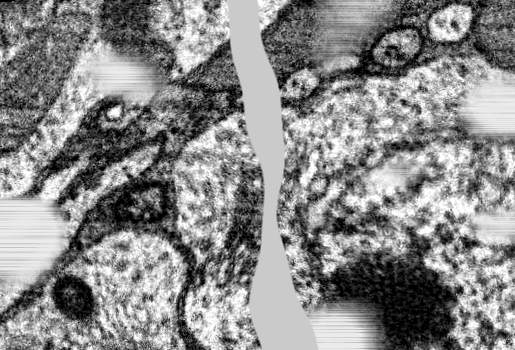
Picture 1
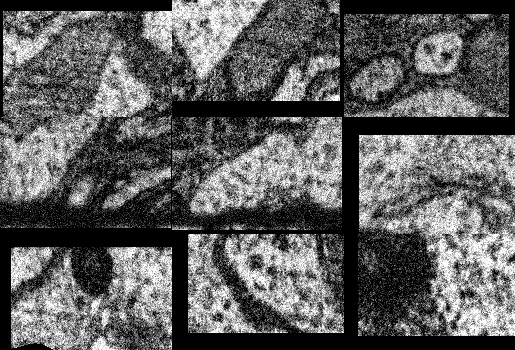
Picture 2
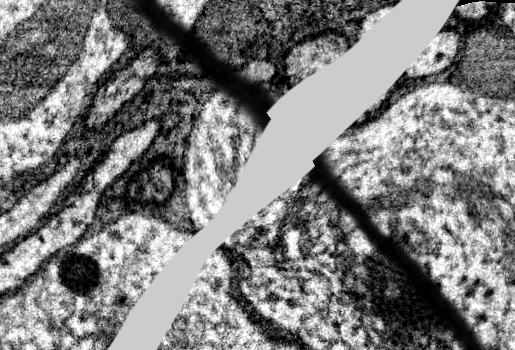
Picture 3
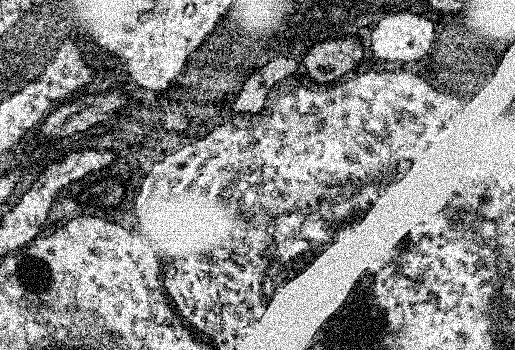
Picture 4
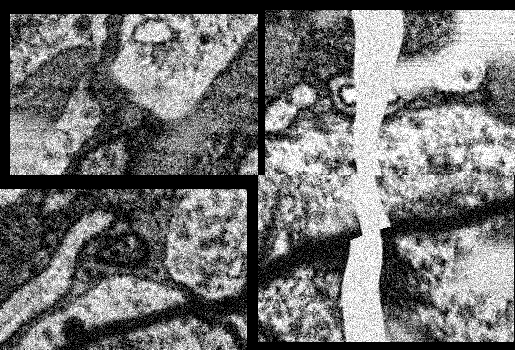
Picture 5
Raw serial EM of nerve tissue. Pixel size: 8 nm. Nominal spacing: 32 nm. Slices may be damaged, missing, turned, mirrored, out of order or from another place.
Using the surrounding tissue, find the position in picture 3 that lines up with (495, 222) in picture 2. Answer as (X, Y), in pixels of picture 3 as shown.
(478, 216)

